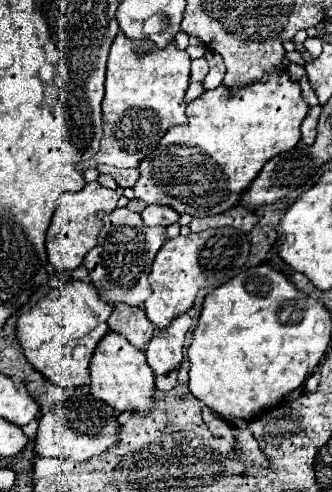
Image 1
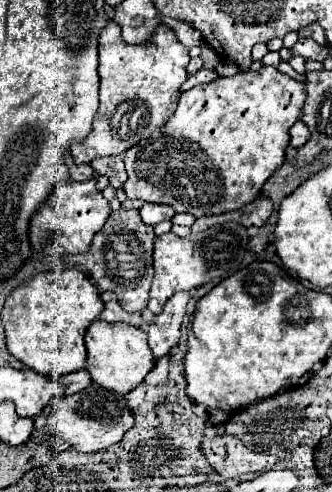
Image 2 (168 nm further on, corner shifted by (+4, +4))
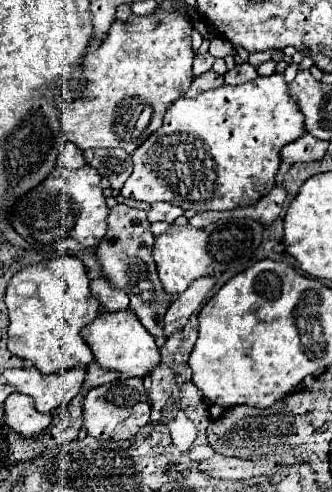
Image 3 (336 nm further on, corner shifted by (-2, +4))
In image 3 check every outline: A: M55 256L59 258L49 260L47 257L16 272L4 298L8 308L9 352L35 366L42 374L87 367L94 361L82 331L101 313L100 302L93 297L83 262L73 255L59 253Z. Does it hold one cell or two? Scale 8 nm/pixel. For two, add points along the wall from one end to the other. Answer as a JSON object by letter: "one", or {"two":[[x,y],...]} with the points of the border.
{"A":"one"}

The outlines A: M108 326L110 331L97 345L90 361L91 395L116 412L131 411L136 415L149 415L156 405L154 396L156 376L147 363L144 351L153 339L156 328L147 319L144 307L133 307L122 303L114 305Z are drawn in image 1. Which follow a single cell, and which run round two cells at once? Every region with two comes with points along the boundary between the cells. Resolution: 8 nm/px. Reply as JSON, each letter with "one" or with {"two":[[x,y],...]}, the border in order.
{"A":{"two":[[110,331],[120,333],[134,347],[143,351]]}}

